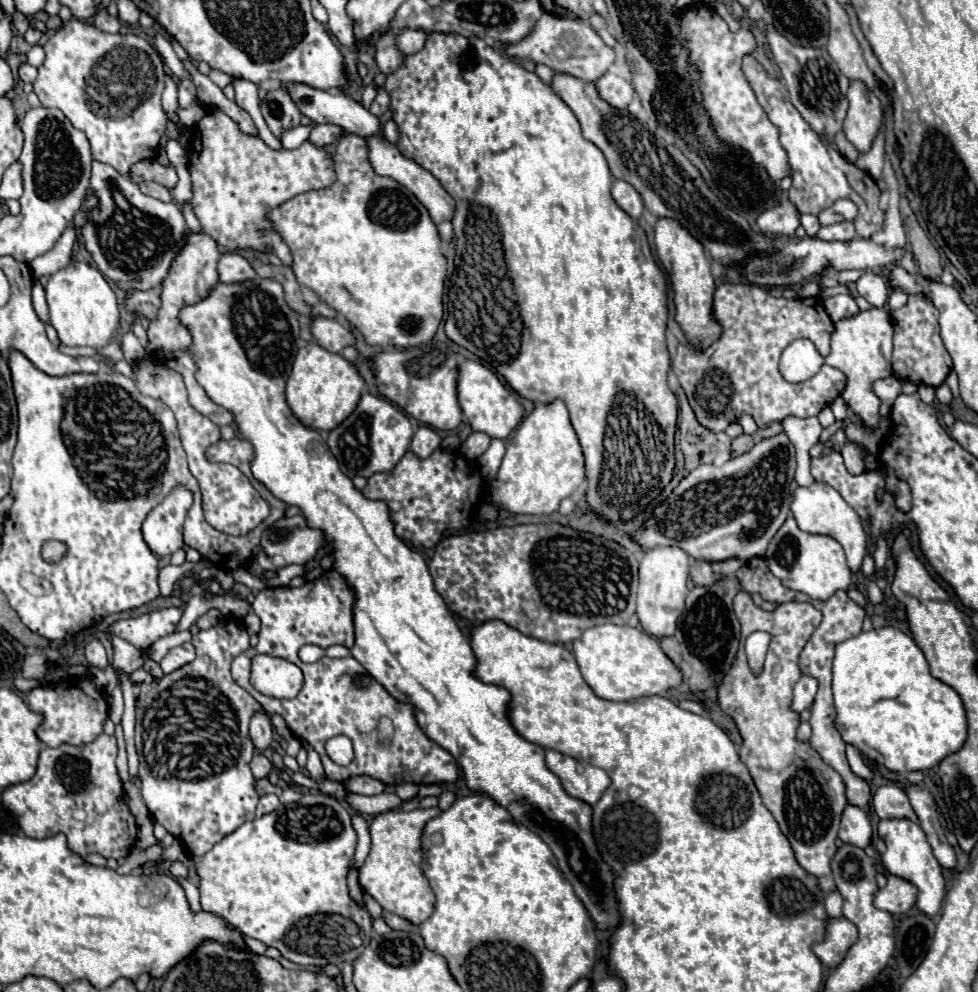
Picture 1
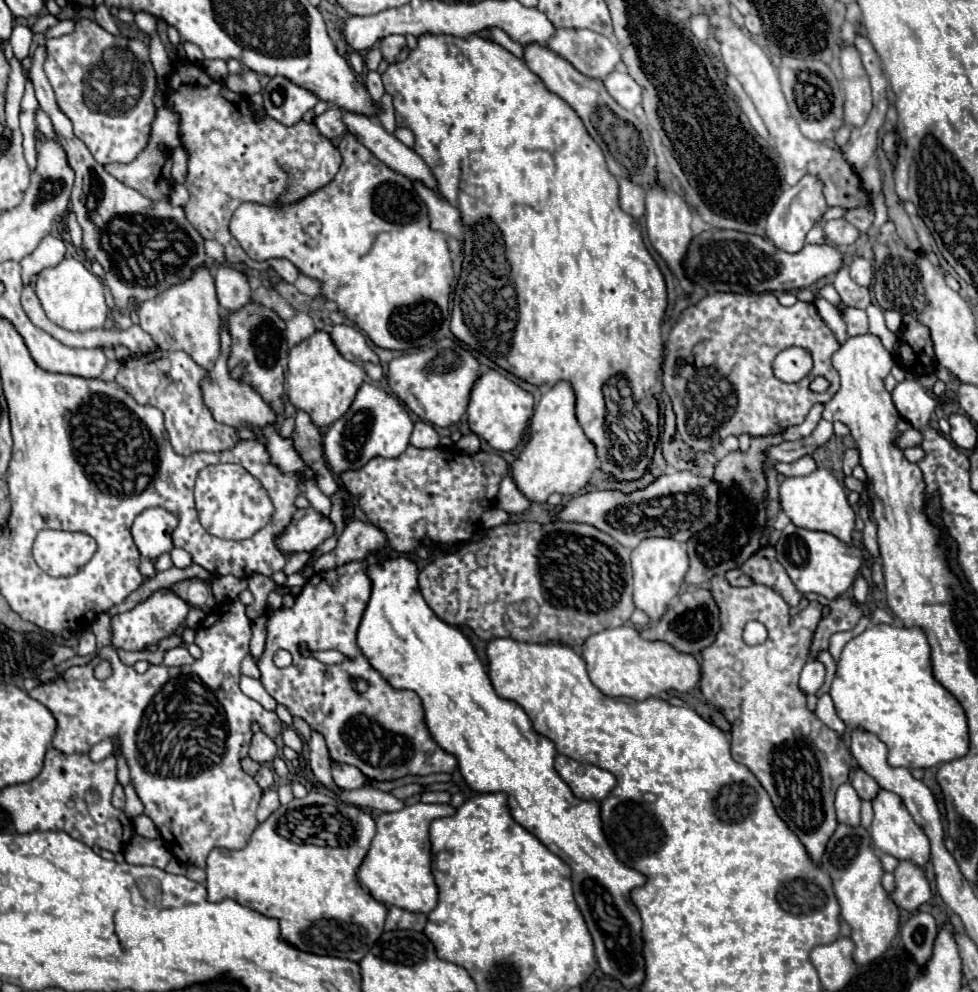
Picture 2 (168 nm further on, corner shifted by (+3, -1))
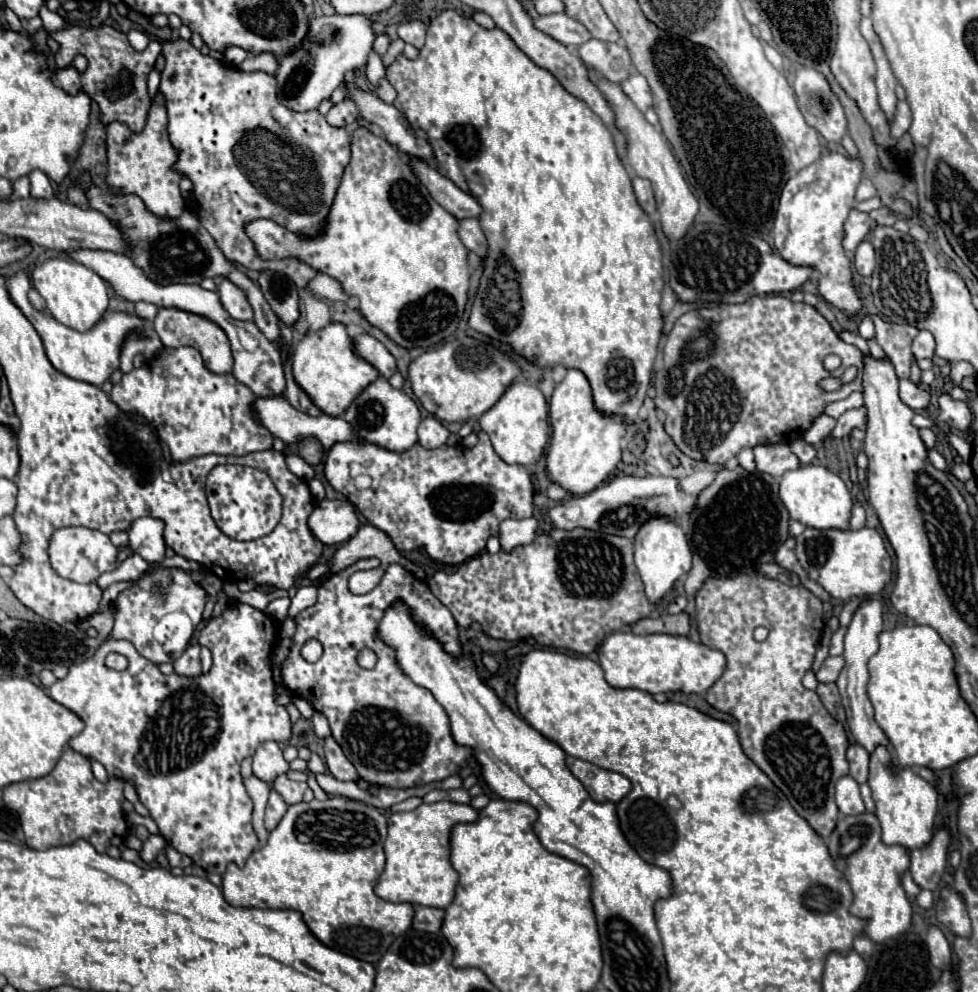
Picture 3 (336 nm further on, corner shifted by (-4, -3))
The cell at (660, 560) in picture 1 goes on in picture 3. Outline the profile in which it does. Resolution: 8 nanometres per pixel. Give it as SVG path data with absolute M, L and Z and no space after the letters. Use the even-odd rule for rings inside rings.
M651 519L651 523L645 523L635 537L635 565L645 585L647 599L651 603L659 603L691 569L691 549L681 527L671 523L671 519Z

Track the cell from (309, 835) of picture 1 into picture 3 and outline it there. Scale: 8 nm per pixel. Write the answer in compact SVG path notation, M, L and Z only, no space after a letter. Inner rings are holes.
M335 795L327 797L325 801L313 799L311 803L289 805L285 817L269 833L267 843L253 851L243 867L237 867L235 863L227 865L223 875L223 897L233 907L299 911L309 931L323 945L375 965L385 955L395 937L407 931L413 915L411 903L389 903L373 893L373 885L385 867L385 837L387 819L379 813L379 809L361 801Z

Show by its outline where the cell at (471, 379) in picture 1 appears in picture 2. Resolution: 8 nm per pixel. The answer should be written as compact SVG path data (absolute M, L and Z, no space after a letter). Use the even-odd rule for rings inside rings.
M488 369L486 373L482 373L482 377L476 381L472 389L468 405L468 425L480 439L484 439L496 451L512 451L522 441L532 413L534 413L532 393L524 391L520 385L500 375L498 371Z

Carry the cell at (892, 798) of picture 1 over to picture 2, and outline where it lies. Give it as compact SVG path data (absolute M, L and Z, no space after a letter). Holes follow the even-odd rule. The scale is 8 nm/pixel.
M856 767L856 769L852 771L852 775L850 775L850 783L852 783L852 787L856 789L856 793L858 793L862 799L872 801L872 799L876 797L878 783L876 783L868 773L864 773L864 769Z

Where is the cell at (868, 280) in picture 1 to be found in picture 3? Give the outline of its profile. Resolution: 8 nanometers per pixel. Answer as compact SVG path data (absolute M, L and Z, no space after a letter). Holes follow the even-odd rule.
M861 241L857 251L855 251L855 267L859 271L859 275L863 277L871 277L873 269L875 269L875 251L871 247L871 243Z

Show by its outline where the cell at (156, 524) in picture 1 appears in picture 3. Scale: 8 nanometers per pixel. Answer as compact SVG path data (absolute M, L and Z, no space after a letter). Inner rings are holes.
M141 517L131 525L129 545L137 555L141 555L147 563L161 563L165 559L165 521L155 517Z

